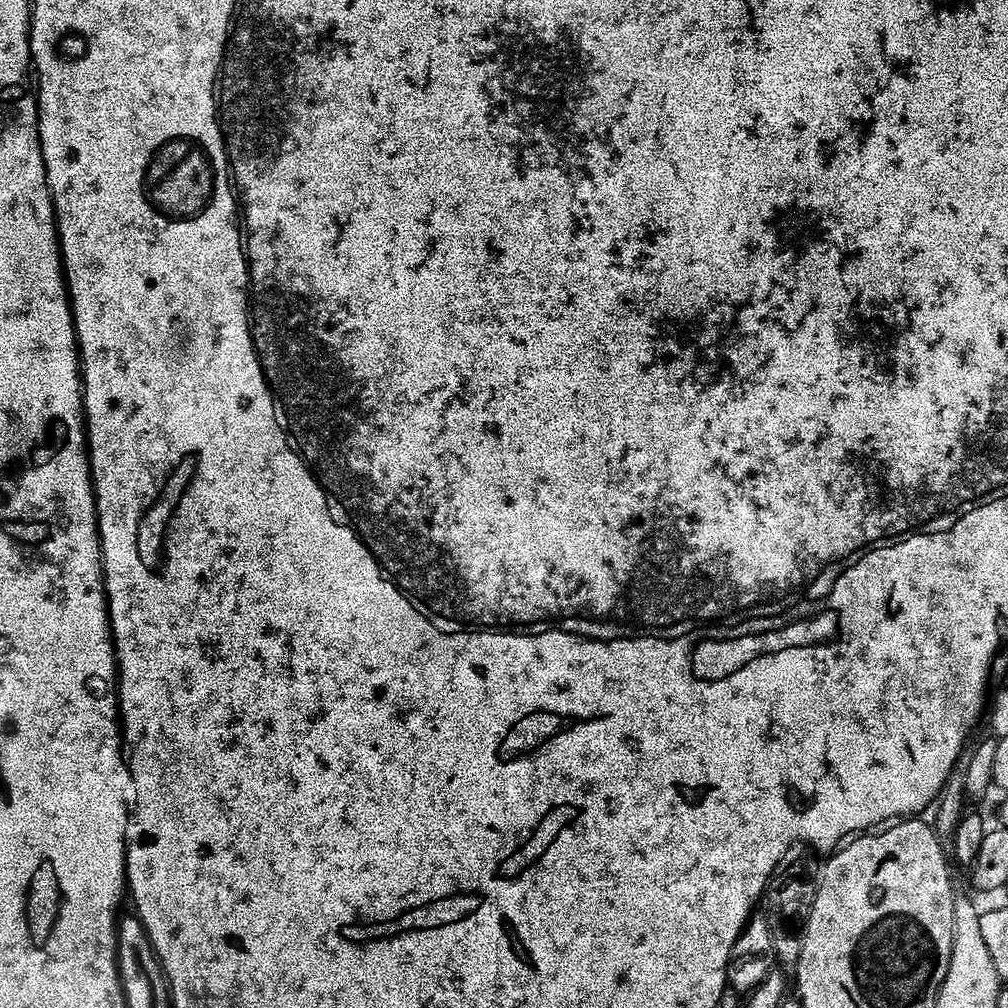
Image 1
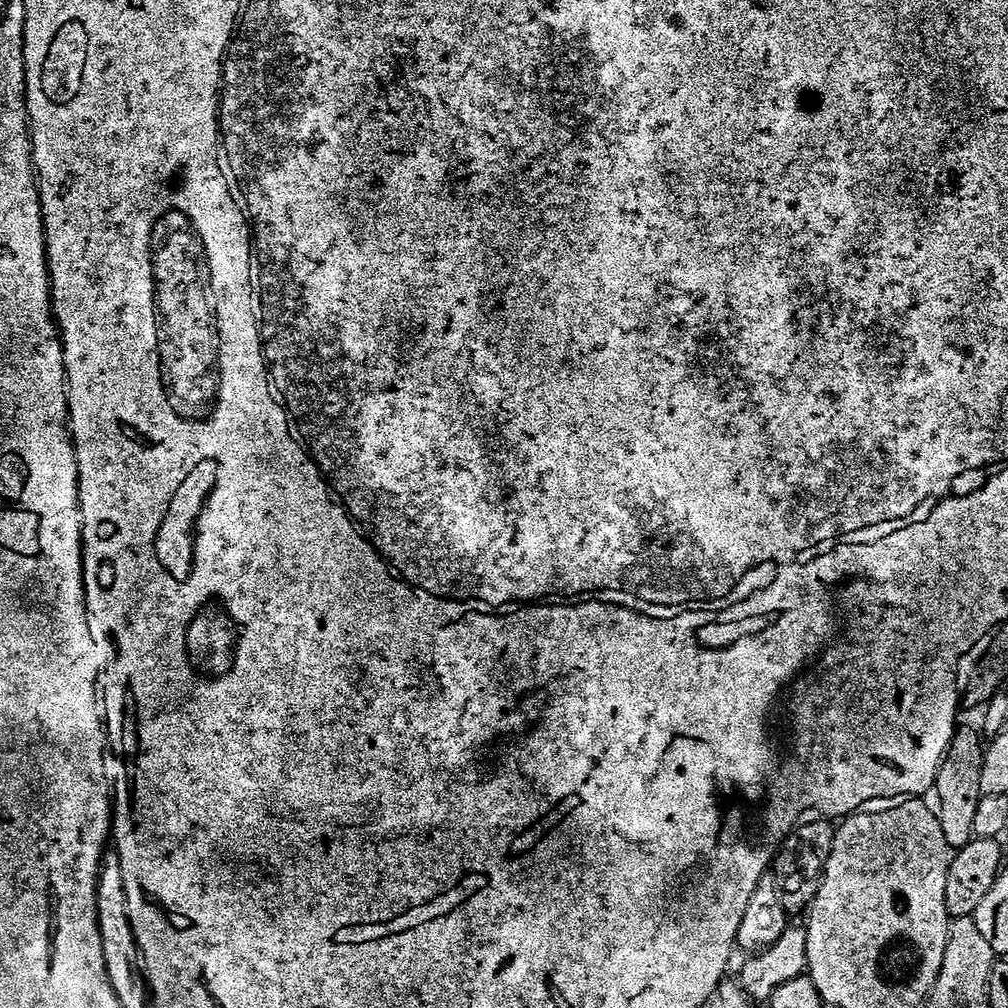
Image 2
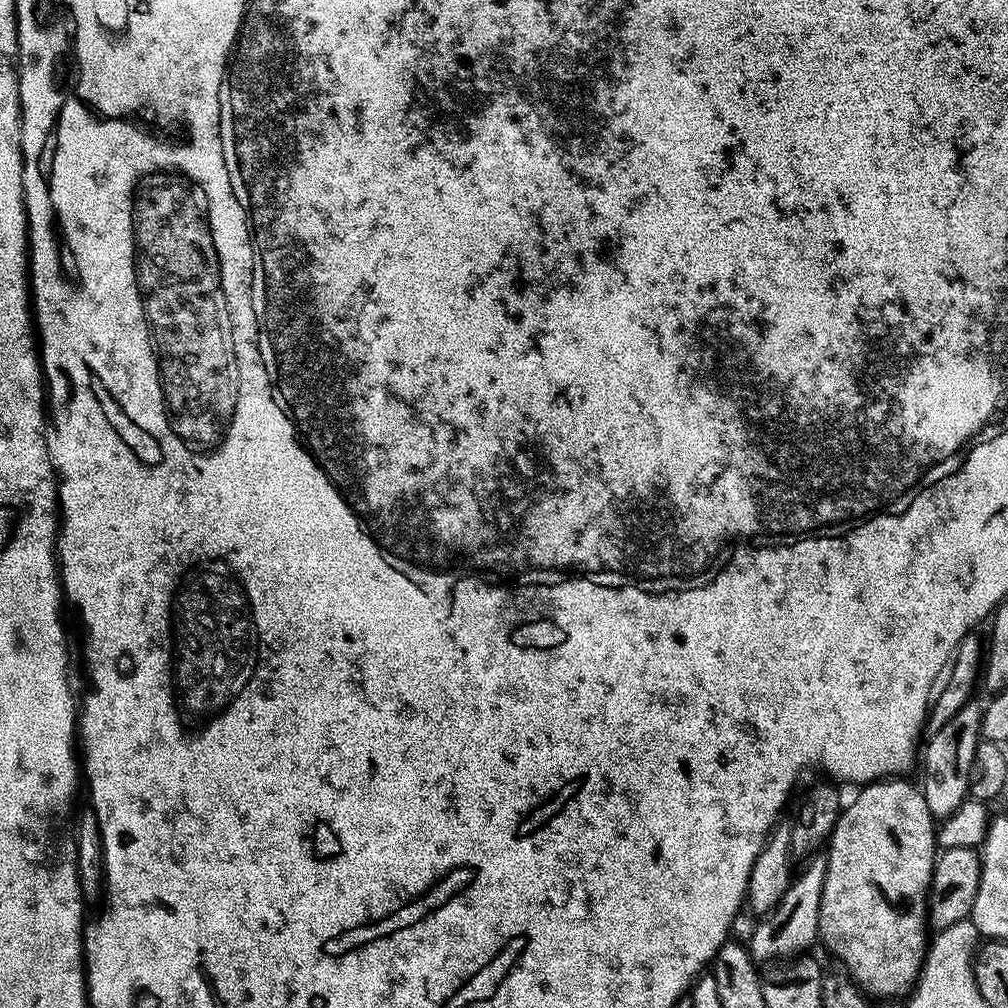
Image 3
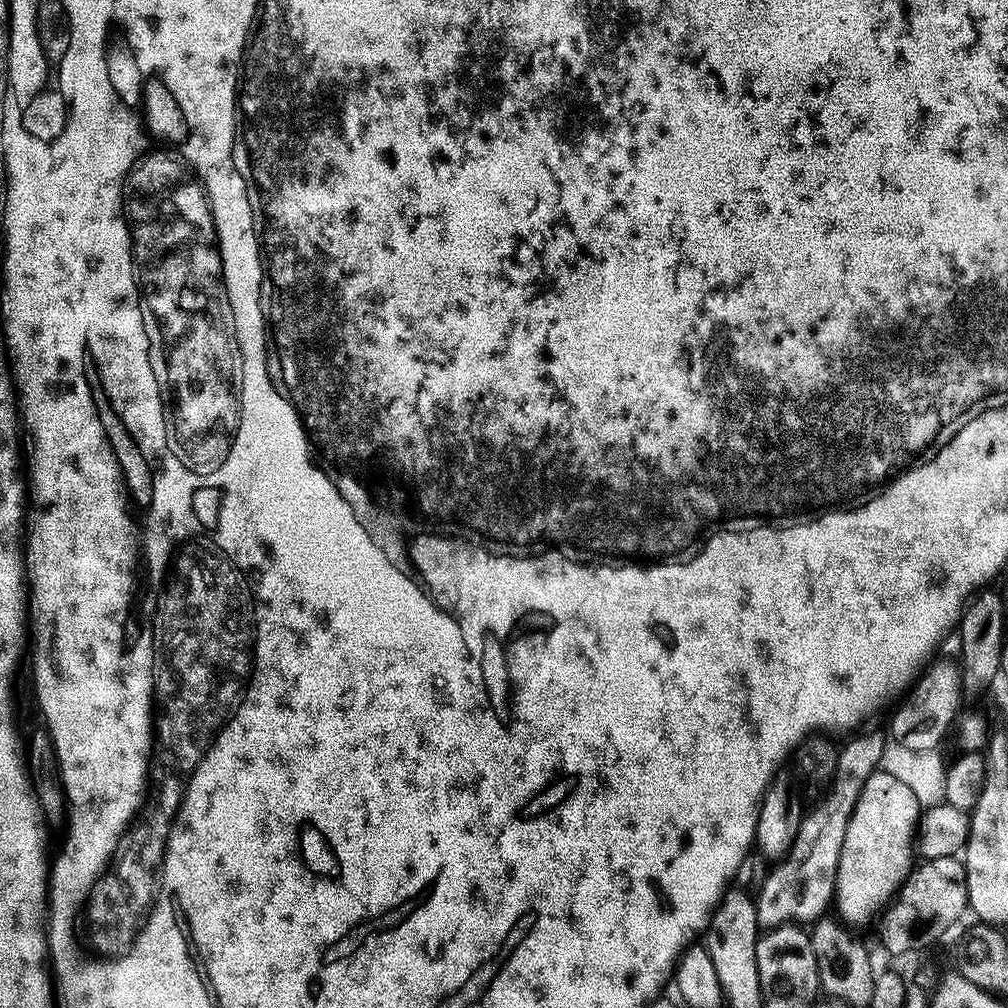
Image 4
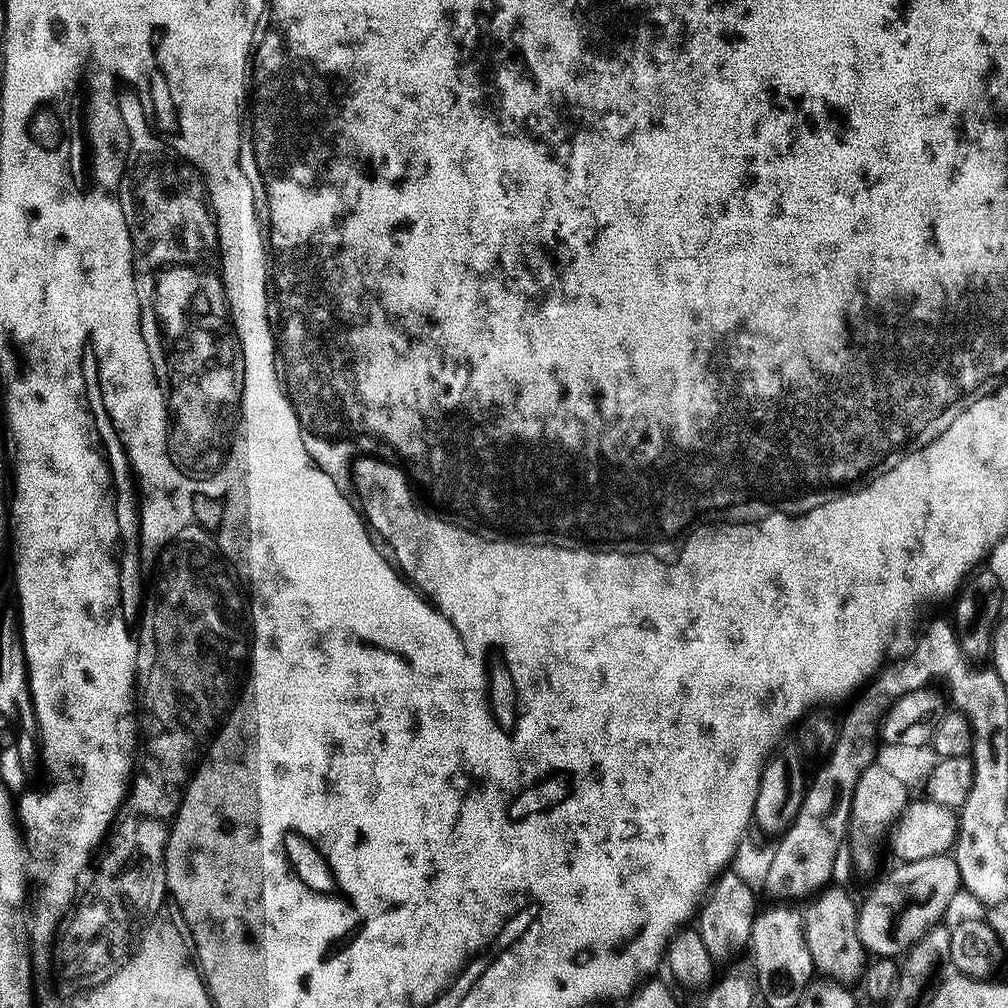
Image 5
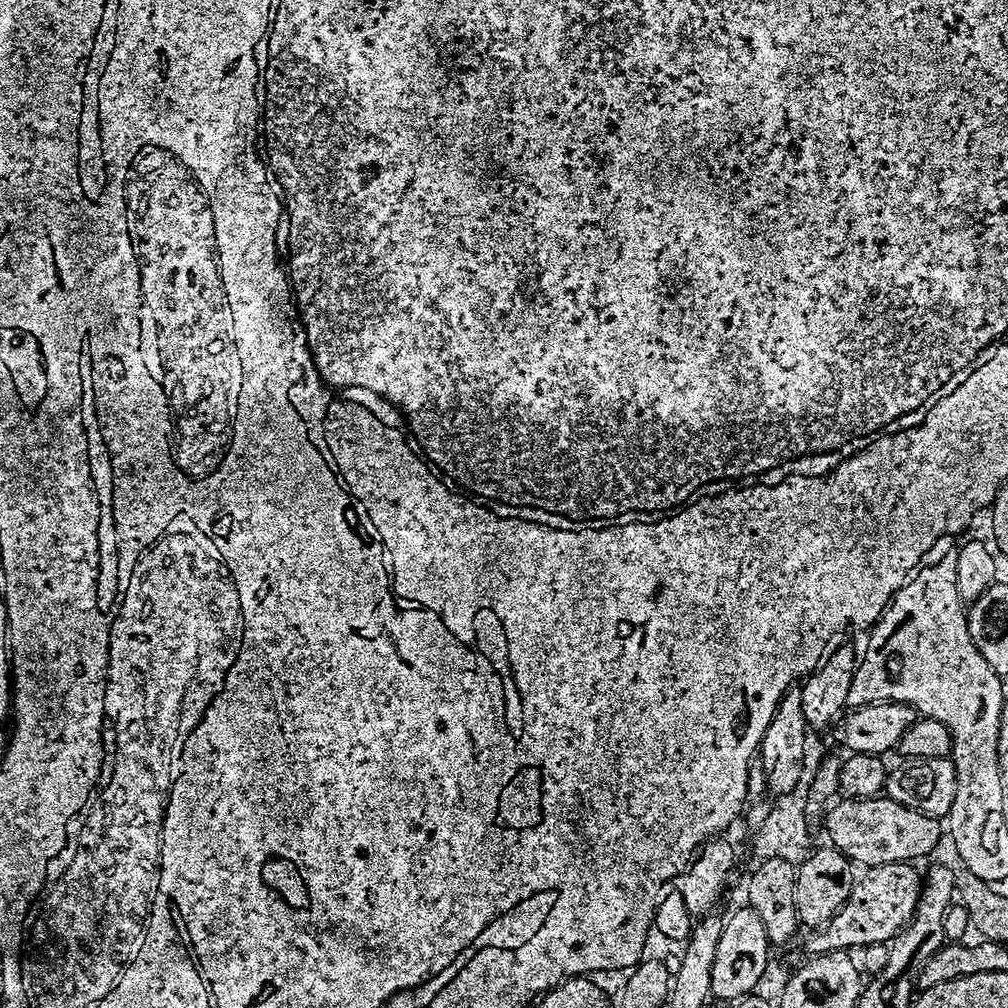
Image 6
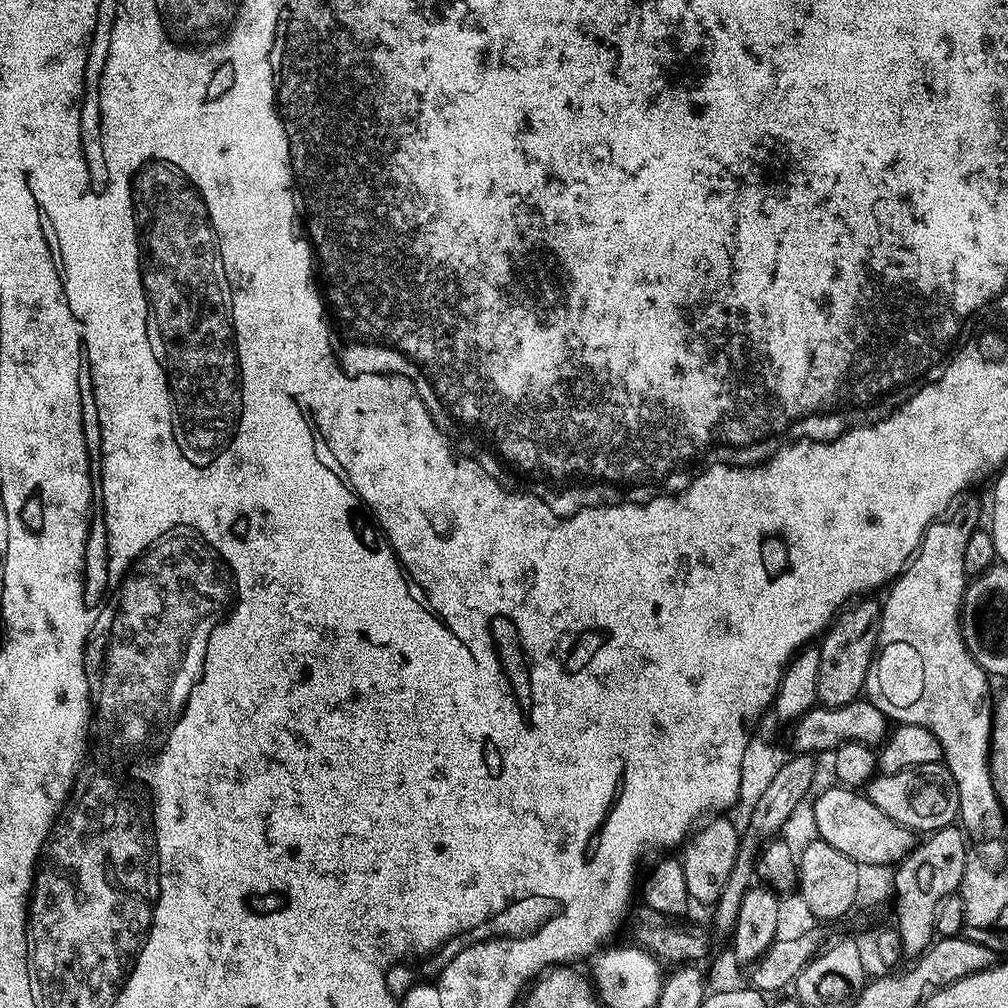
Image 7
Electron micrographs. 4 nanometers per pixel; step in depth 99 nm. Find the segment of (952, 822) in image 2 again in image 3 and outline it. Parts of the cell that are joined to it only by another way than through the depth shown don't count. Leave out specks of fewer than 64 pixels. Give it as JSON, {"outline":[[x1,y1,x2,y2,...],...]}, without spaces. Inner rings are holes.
{"outline":[[976,700,968,701,964,704,962,710,954,714,941,730,931,733,926,750,922,752,922,764,924,760,924,784,922,783,922,791,926,798,926,804,930,808,930,812,935,819,941,820,953,813,954,810,969,797,970,776,973,764,975,762,975,752,978,743,981,742,980,734,981,714,983,705]]}

